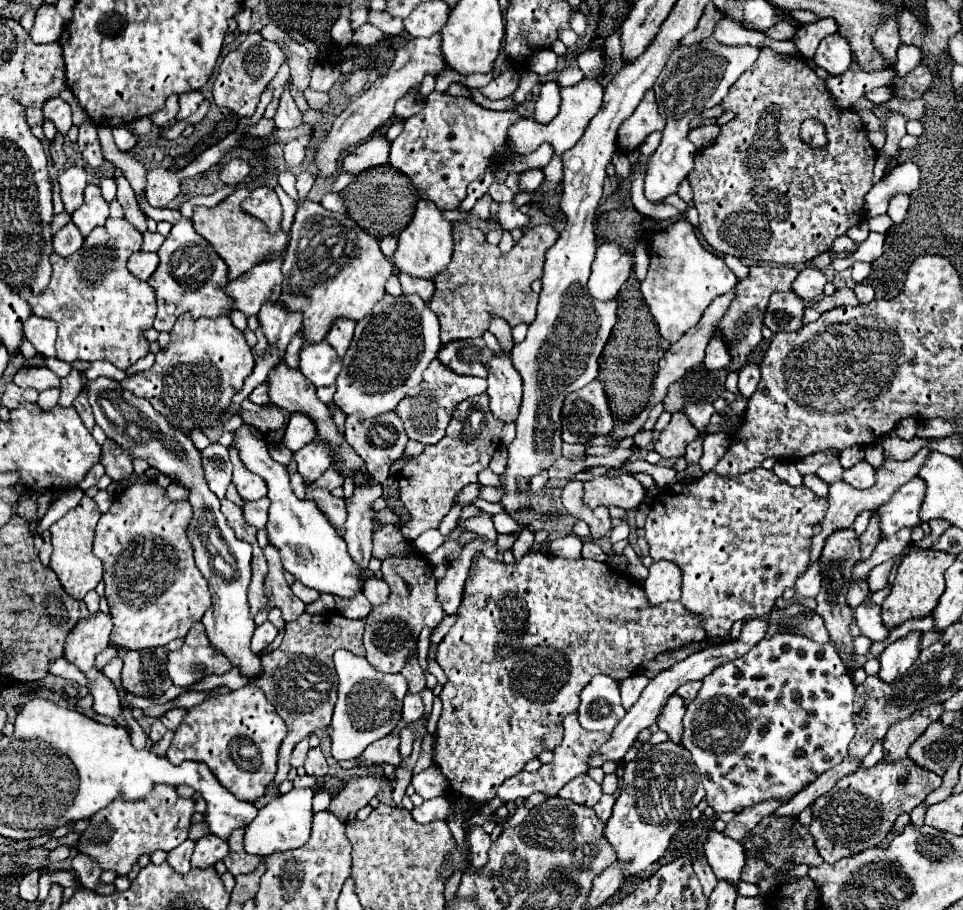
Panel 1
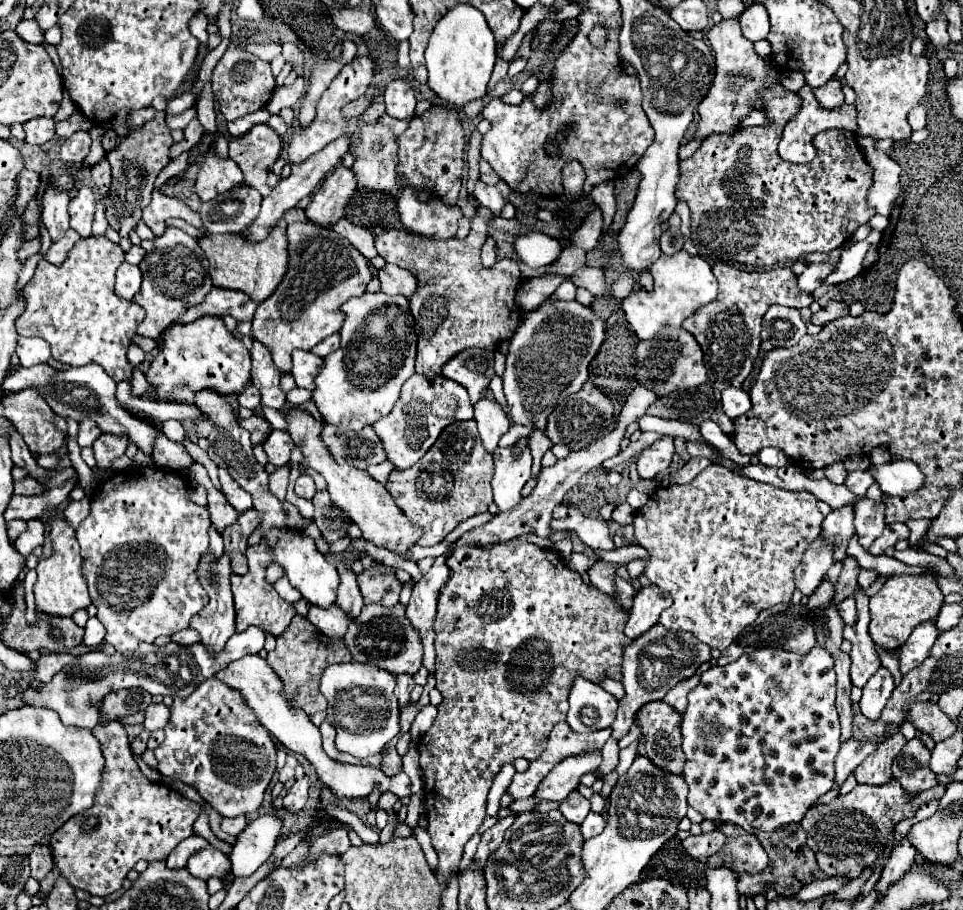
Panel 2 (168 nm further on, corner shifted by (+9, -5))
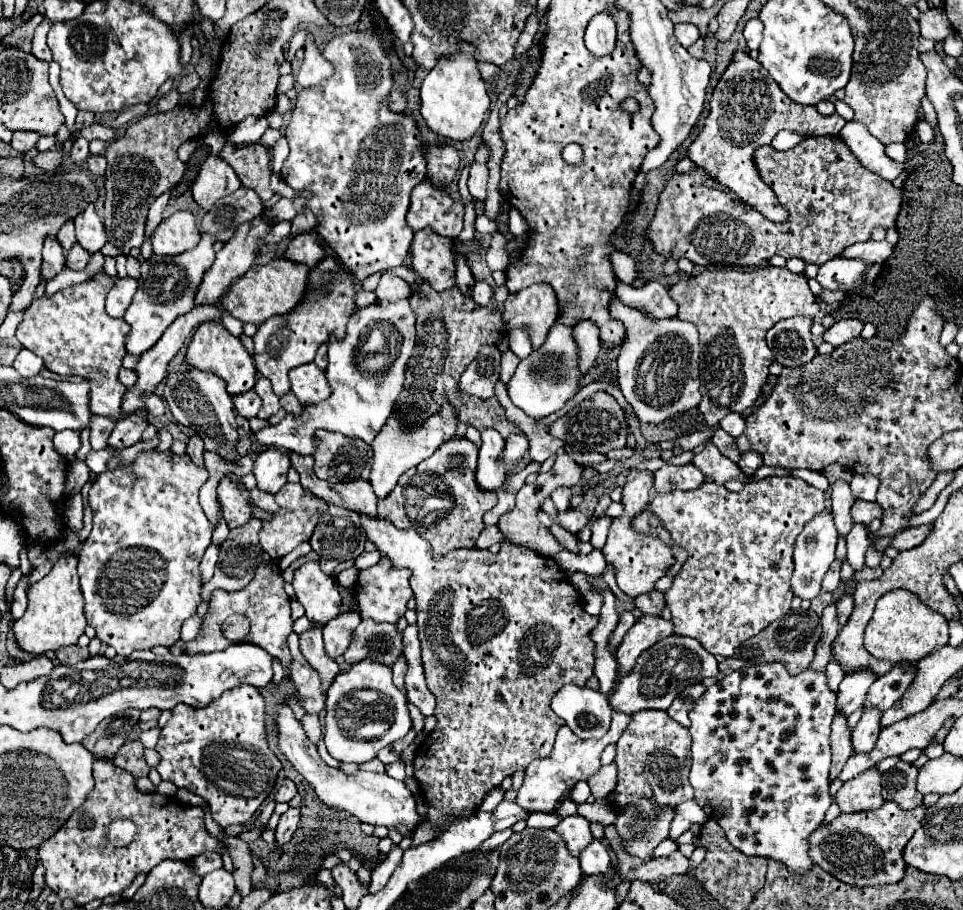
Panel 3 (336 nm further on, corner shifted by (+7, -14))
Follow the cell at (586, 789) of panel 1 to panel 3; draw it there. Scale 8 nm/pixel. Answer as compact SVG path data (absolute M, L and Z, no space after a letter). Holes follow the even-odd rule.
M568 816L564 818L558 826L556 832L562 836L566 842L566 848L574 858L580 858L580 852L592 842L592 832L590 832L590 822L582 816Z

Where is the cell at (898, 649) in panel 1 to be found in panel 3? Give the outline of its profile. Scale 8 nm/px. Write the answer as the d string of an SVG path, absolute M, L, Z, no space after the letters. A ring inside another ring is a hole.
M864 710L858 726L852 730L852 748L858 754L866 754L874 748L874 742L880 734L880 716L882 710Z

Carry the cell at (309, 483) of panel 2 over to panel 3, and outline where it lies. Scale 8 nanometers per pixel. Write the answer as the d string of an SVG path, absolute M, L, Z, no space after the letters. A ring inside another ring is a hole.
M286 482L282 486L282 490L276 494L276 502L280 506L280 510L270 518L270 520L264 520L262 522L262 530L258 532L258 538L260 538L260 546L264 548L264 552L272 558L272 560L280 560L284 558L288 552L292 552L298 544L306 542L312 532L314 532L314 526L318 524L318 518L320 514L326 510L326 502L320 500L318 496L306 492L300 484L292 484L292 482Z

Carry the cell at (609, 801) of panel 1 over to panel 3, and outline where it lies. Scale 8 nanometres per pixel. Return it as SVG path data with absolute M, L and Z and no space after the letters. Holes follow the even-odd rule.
M592 840L592 844L582 852L580 868L584 874L606 874L612 870L612 858L606 850L606 846L598 840Z

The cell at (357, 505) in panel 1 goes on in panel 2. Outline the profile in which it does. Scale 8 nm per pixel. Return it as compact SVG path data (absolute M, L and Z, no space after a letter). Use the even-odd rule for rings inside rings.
M350 561L336 563L338 575L340 575L340 587L338 587L338 599L336 605L340 605L348 615L358 617L364 603L362 603L362 593L356 583L356 573L350 569Z

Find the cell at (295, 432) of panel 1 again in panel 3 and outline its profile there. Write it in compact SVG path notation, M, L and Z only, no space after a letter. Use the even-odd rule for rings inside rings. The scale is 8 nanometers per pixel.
M268 448L254 460L256 488L268 494L276 494L286 484L290 458L286 452Z

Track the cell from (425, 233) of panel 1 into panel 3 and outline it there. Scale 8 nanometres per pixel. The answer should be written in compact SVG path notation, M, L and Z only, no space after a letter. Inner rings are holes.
M430 180L420 182L412 190L406 222L414 230L432 228L436 234L456 240L462 232L464 204L448 196L446 190L432 186Z

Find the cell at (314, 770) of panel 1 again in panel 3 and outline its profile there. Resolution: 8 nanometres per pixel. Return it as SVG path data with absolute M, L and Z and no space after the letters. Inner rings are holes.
M290 808L282 814L282 818L278 822L278 828L274 830L274 838L276 838L278 846L284 846L286 842L290 842L292 834L298 826L298 820L300 820L300 810L298 808Z

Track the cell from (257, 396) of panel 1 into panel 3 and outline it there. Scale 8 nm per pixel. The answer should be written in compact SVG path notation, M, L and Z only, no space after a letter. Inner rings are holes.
M254 390L232 396L232 402L234 402L234 410L244 418L254 418L258 414L258 410L260 410L260 398L258 398L258 394Z

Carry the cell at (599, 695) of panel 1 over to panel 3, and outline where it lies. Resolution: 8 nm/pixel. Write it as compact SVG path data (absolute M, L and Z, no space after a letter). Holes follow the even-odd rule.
M568 684L554 694L550 704L578 738L602 738L608 732L612 710L600 692Z

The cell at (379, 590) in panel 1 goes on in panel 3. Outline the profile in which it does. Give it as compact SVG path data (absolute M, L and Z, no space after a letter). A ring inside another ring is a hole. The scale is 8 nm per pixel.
M380 558L380 562L374 564L372 568L360 570L358 572L358 582L354 586L360 618L362 620L372 618L374 622L392 622L392 624L398 622L406 612L408 600L414 596L408 580L410 580L410 570L394 568L388 558Z

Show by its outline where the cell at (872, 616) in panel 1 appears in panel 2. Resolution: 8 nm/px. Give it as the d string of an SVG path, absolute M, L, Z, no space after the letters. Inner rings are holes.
M854 597L844 599L838 605L838 611L840 611L840 617L844 619L846 625L854 625L854 621L856 621L856 603L854 603Z

